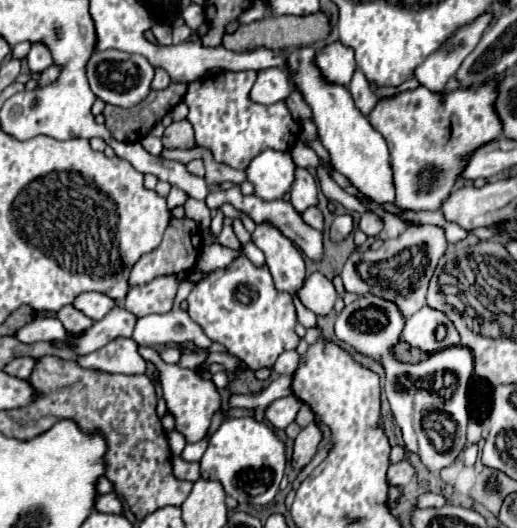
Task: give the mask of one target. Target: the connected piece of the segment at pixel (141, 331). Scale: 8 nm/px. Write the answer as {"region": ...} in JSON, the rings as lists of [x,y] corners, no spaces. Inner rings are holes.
{"region":[[[182,281],[178,287],[178,292],[174,300],[174,306],[170,312],[166,314],[148,314],[148,316],[140,316],[136,320],[136,326],[134,326],[134,332],[132,332],[132,338],[140,344],[140,346],[164,346],[164,344],[180,344],[180,342],[194,342],[196,346],[208,350],[212,346],[212,340],[208,340],[208,336],[204,336],[204,330],[188,316],[186,310],[182,310],[180,307],[181,302],[187,299],[194,284],[191,282]]]}

